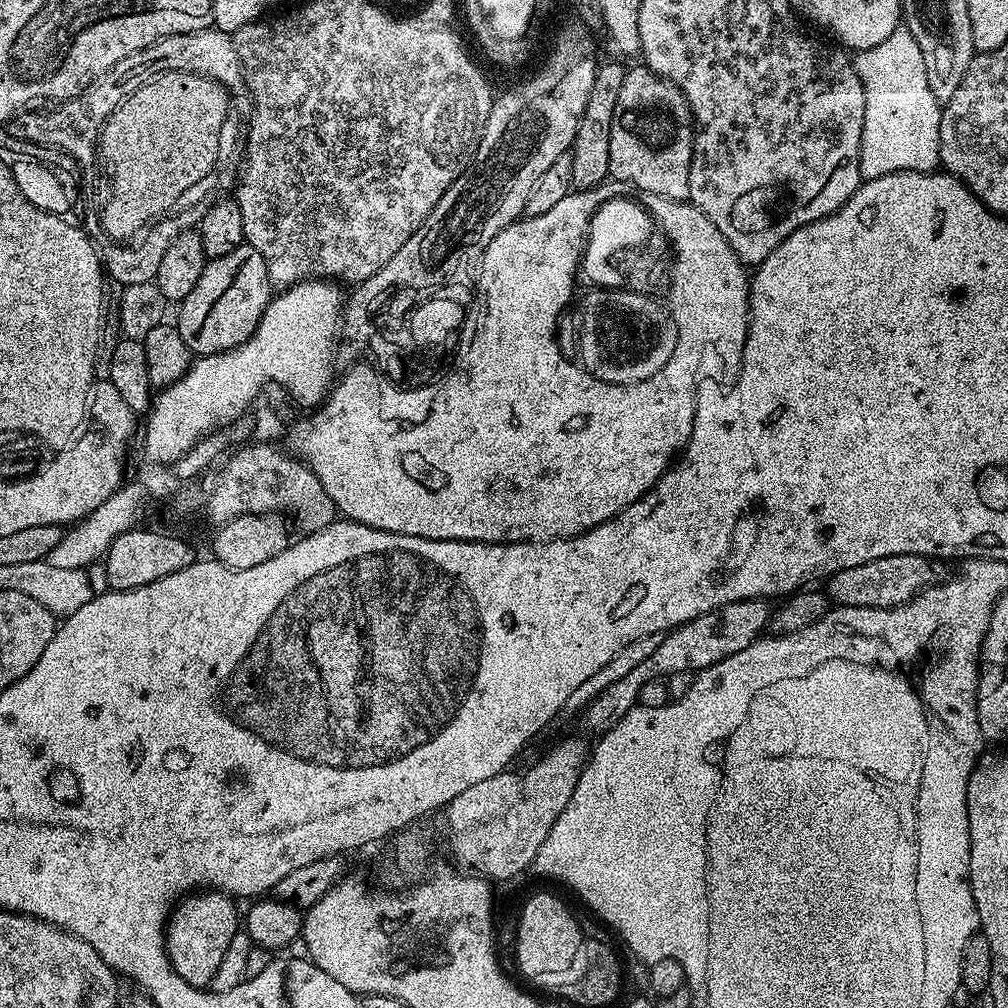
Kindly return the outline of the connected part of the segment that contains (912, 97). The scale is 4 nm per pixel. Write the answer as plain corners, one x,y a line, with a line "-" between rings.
901,26
886,38
886,42
878,42
865,52
855,53
854,63
858,78
864,84
864,93
866,94
866,114
864,115
864,125
862,126
862,146
860,147
860,174
864,180
873,180
879,176
885,176
891,172
931,172
940,162
940,110
941,105
930,94
930,82
926,82
926,62
922,62
922,50
918,50
918,42
908,32
908,29

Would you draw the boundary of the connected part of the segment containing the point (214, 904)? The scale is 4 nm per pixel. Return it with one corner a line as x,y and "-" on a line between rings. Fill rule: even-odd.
200,890
173,907
168,918
166,943
168,957
178,978
190,982
195,988
207,989
211,985
226,954
226,946
230,946
230,938
234,938
238,930
236,904
237,901
224,892

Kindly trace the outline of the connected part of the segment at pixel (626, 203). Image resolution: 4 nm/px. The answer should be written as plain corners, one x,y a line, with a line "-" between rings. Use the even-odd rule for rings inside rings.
608,200
592,215
582,261
582,276
589,280
589,285
597,289
647,293
663,276
665,279
669,260
670,245
663,232
635,200

